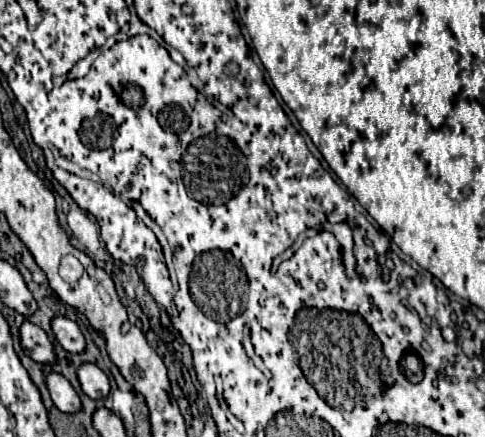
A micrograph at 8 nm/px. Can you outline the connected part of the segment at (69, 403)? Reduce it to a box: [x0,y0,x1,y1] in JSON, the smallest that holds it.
[47,373,81,413]

